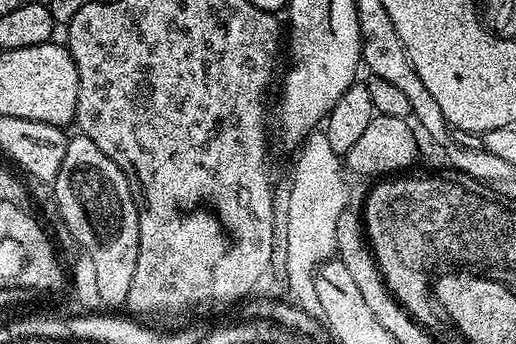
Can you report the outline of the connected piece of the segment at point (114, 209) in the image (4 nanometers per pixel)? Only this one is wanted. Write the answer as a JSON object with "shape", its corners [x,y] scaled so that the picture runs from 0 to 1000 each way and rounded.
{"shape":[[[147,390],[128,424],[128,459],[120,459],[105,544],[109,605],[134,680],[163,718],[167,753],[182,762],[196,887],[231,898],[225,892],[244,887],[260,770],[267,762],[267,610],[236,494],[174,401]]]}

